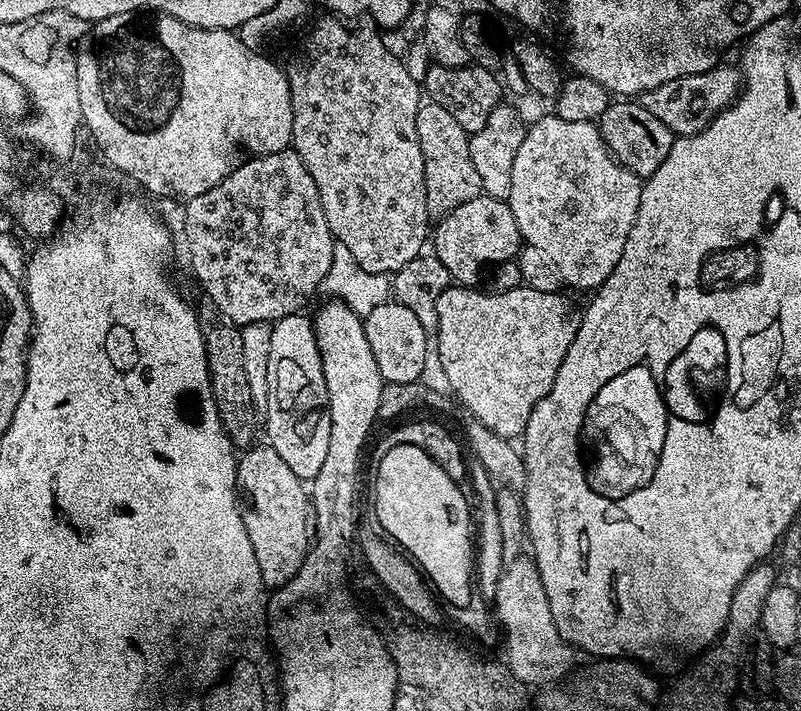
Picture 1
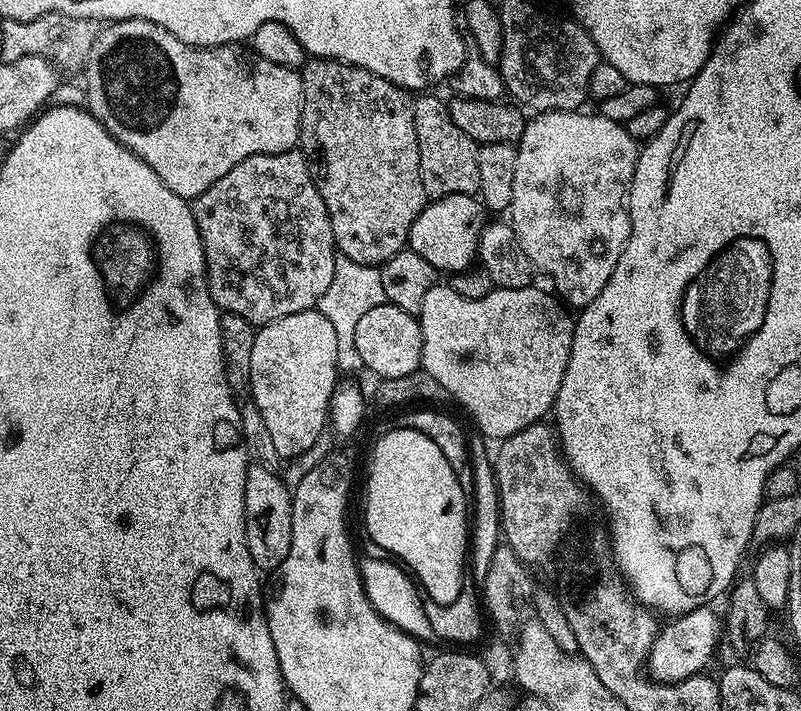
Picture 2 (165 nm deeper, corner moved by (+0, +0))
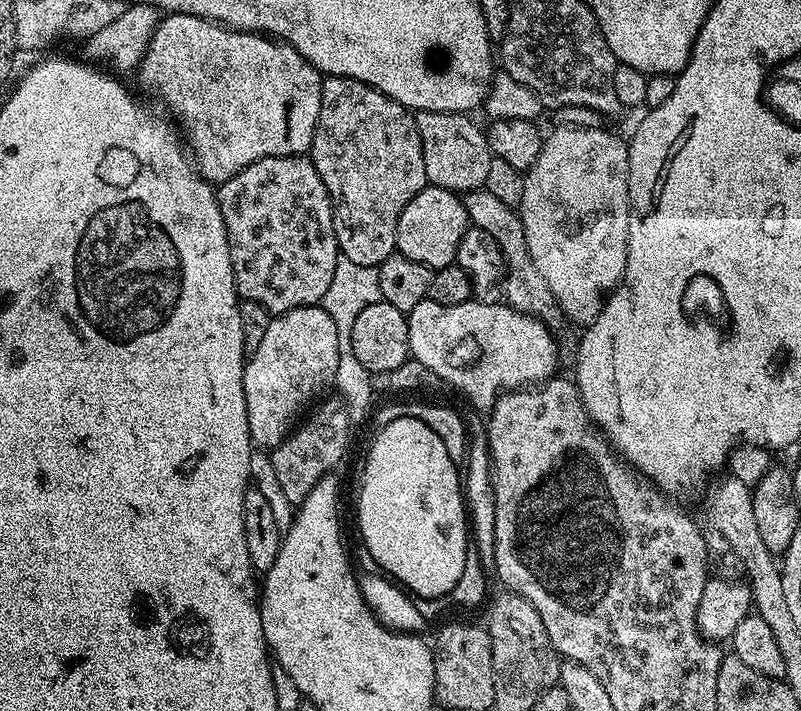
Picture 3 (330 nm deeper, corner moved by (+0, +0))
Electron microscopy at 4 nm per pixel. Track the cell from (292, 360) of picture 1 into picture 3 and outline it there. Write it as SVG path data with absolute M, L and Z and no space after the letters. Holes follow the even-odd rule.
M323 306L291 308L289 312L281 312L269 319L262 343L259 344L258 350L250 353L244 365L246 418L252 443L257 449L271 450L278 447L288 437L288 433L297 427L301 417L317 403L316 396L323 397L323 392L335 385L339 357L338 330Z

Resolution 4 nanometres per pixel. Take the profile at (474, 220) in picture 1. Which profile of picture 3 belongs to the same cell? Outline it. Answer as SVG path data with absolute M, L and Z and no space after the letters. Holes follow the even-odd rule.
M429 186L414 194L406 210L402 210L402 218L398 218L396 227L396 251L433 270L444 268L455 261L458 242L462 242L462 234L466 234L468 227L470 221L463 199L445 188Z

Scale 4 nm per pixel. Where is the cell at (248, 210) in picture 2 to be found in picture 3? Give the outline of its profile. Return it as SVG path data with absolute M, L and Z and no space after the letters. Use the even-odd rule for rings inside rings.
M307 155L271 156L246 166L246 170L234 174L234 178L230 178L225 184L219 185L216 201L219 202L220 209L222 210L222 222L226 226L228 245L230 246L230 262L234 266L236 294L241 300L258 302L269 314L289 312L291 308L310 308L319 305L323 301L326 289L330 286L330 278L334 278L334 266L336 265L338 249L336 246L336 235L334 234L332 203L328 197L326 186L318 174L318 170L312 165L312 161Z

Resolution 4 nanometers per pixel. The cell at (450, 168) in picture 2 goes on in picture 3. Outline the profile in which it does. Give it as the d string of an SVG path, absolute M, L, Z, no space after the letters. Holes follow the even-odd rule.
M416 112L418 134L422 138L422 158L426 162L426 178L434 188L445 188L457 194L467 194L484 188L490 162L494 159L483 127L472 121L471 115L463 112Z

